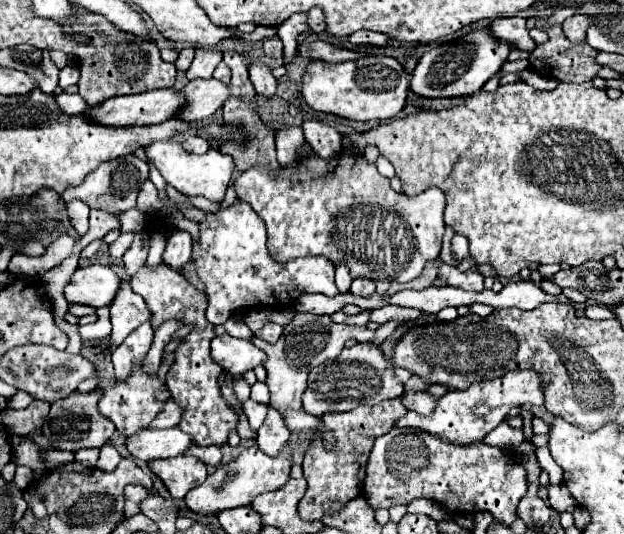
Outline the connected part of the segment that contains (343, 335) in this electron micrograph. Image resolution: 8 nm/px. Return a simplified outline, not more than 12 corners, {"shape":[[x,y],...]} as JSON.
{"shape":[[297,313],[281,341],[254,335],[267,361],[269,407],[303,411],[307,375],[369,327]]}

